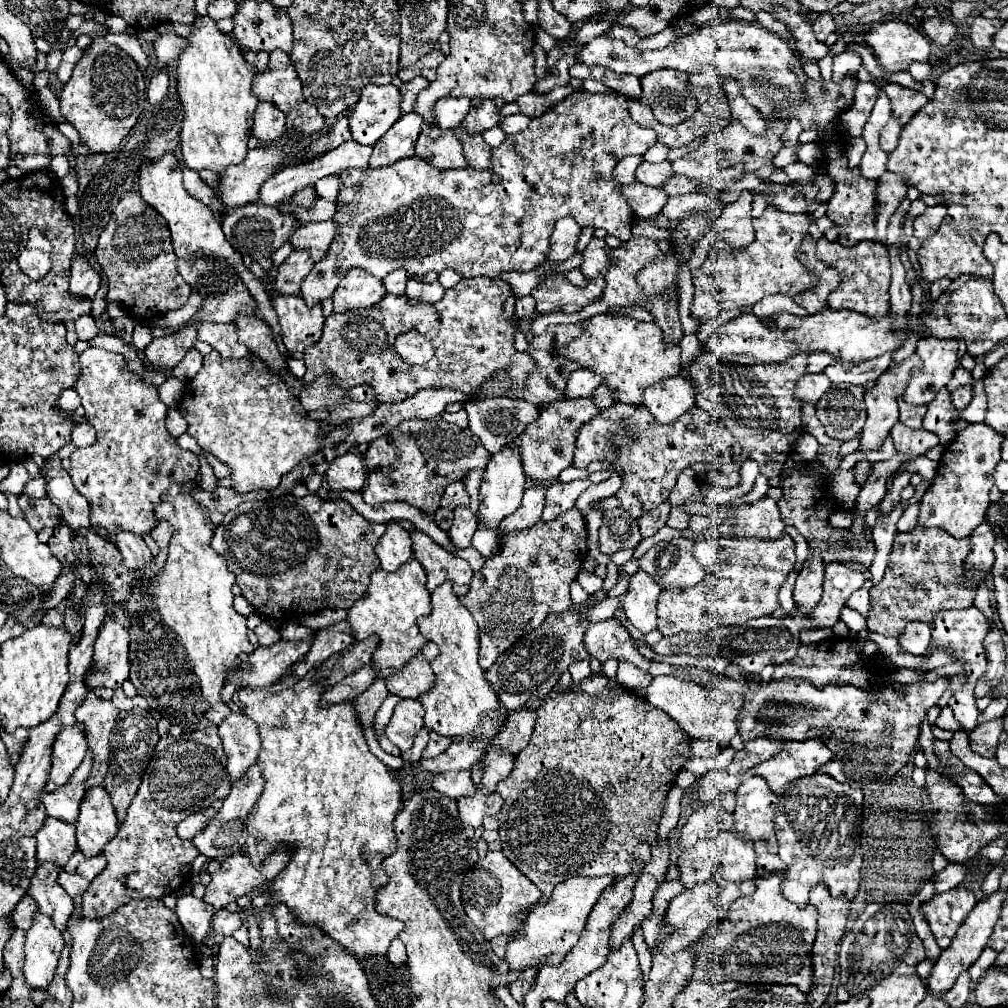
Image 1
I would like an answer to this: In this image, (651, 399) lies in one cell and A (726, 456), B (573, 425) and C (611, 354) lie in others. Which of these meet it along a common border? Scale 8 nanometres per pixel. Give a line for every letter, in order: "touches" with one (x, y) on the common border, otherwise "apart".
A: touches (661, 422)
B: apart
C: touches (656, 382)

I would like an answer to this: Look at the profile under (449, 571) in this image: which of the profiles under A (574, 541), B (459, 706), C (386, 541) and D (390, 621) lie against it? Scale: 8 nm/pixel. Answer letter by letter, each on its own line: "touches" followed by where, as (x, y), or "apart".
A: touches (469, 586)
B: touches (452, 587)
C: touches (411, 545)
D: touches (424, 572)

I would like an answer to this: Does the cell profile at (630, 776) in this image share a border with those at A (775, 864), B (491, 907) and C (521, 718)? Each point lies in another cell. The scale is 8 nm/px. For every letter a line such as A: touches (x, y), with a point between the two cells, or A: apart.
A: apart
B: touches (524, 874)
C: touches (529, 738)

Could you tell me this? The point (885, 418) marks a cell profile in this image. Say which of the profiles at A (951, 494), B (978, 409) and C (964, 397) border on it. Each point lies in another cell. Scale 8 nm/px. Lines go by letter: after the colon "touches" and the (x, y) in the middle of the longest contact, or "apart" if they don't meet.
A: apart
B: apart
C: apart

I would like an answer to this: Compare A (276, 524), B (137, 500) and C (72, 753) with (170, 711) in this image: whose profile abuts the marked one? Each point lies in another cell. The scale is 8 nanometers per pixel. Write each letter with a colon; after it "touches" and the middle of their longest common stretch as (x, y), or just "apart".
A: touches (222, 556)
B: touches (166, 493)
C: apart

